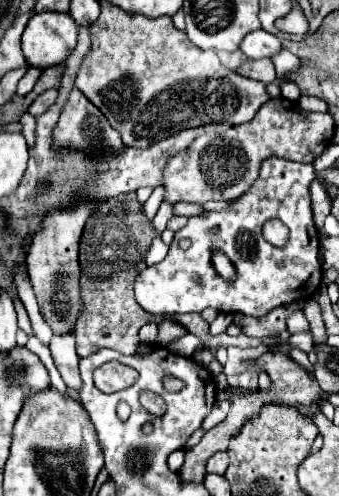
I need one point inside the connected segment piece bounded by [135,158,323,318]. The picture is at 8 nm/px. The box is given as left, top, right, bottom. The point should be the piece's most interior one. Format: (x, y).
(267, 277)

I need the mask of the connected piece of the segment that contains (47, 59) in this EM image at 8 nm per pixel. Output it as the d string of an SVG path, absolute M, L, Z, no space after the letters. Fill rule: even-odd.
M35 12L23 32L23 56L33 68L49 68L67 60L77 44L77 24L69 14Z

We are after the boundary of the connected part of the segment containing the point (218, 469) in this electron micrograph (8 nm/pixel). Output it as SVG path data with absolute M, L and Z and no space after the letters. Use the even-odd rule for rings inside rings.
M215 452L215 454L207 460L207 472L225 474L227 464L229 464L229 456L227 456L227 452Z

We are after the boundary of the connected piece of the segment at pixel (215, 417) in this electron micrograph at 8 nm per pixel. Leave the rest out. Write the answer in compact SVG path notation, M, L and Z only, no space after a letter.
M225 400L225 402L217 402L217 404L213 406L213 410L211 410L211 414L205 418L203 428L205 428L205 430L211 430L211 428L217 426L219 422L223 422L225 416L227 416L227 410L229 410L229 408L231 408L231 402L229 402L229 400Z

